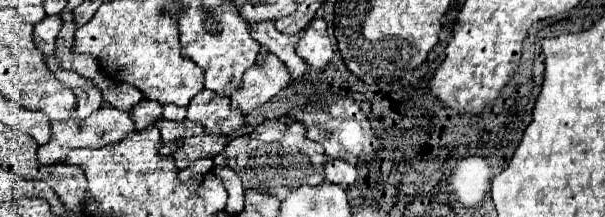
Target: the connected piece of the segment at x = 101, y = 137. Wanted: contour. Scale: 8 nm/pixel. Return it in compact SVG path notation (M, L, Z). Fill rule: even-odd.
M101 106L97 112L93 112L85 120L73 116L69 120L51 122L51 140L47 144L39 146L37 156L39 156L41 164L57 164L57 162L63 162L67 152L73 148L101 148L101 146L107 146L111 142L123 140L133 130L135 130L135 124L133 124L129 112L119 112L115 108Z

